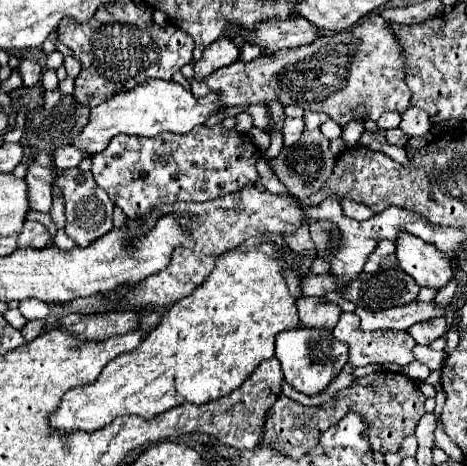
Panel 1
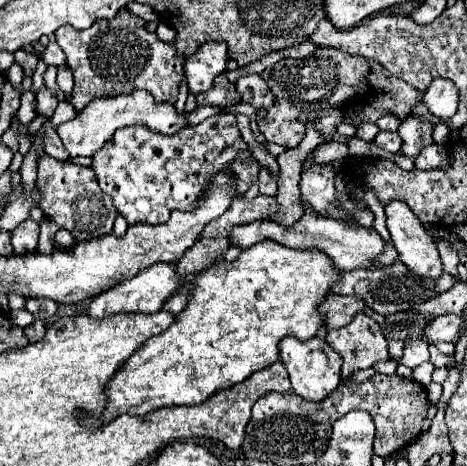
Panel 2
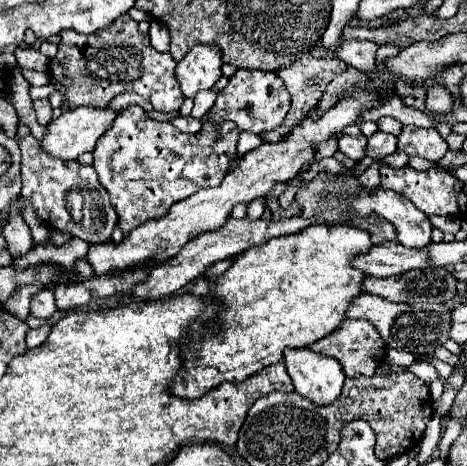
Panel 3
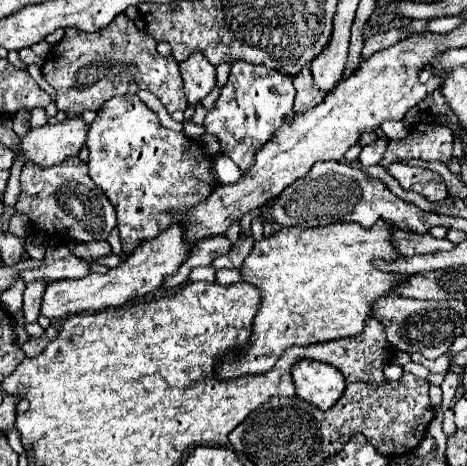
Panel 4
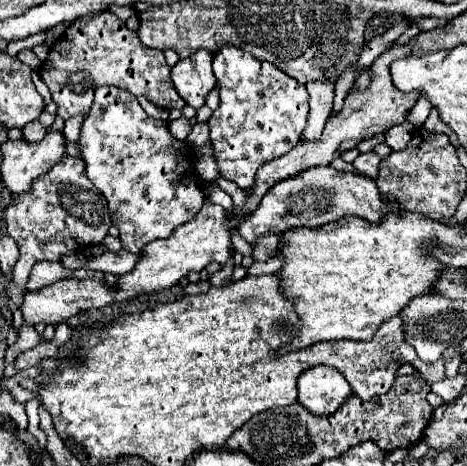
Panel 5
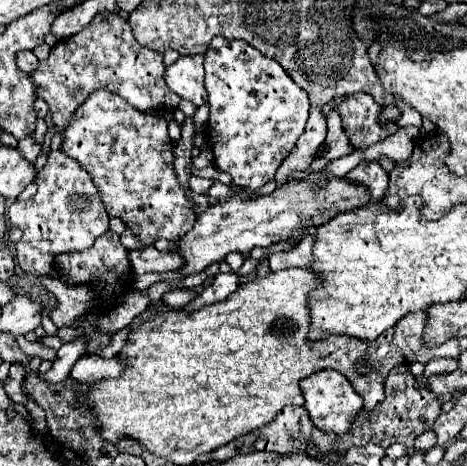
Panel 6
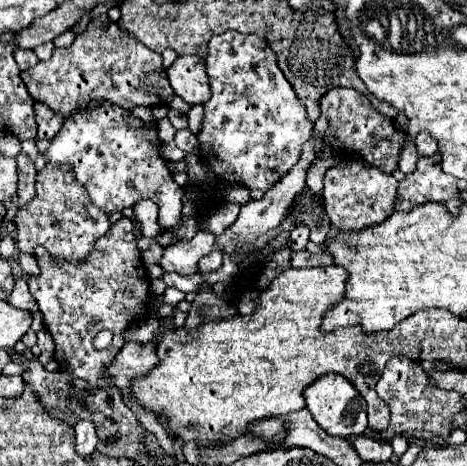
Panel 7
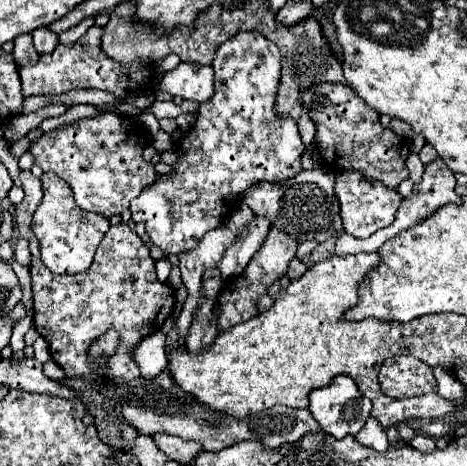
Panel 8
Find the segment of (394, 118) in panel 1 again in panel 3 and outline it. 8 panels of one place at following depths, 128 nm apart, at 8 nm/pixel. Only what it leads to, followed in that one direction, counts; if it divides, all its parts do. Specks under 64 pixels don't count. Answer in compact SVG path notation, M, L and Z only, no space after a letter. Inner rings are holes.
M380 118L378 120L378 128L384 130L384 132L390 132L394 136L398 136L400 130L402 130L402 124L398 120L394 120L394 118Z

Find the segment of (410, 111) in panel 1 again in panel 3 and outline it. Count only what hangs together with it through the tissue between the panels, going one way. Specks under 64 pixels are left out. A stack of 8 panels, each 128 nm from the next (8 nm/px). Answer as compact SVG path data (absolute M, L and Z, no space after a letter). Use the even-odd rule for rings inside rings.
M402 126L398 136L398 150L406 152L408 156L422 156L432 162L438 162L446 150L446 140L436 132L436 128L416 128L416 126Z

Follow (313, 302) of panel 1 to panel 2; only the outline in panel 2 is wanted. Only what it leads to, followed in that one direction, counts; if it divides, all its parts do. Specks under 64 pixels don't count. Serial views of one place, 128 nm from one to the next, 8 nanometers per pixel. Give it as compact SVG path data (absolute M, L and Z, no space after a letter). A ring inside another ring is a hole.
M328 296L328 300L324 300L324 304L320 304L320 312L324 312L324 330L336 330L336 328L344 328L354 314L362 312L362 302L360 298L354 296Z

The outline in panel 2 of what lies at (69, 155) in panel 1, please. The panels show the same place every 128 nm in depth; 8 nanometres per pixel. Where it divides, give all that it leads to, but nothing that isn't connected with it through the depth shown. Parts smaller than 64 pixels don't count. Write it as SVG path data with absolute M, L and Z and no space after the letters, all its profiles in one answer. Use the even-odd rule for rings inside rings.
M46 124L46 130L44 130L44 150L46 150L46 154L52 154L56 160L70 160L68 152L62 146L60 136L48 124Z

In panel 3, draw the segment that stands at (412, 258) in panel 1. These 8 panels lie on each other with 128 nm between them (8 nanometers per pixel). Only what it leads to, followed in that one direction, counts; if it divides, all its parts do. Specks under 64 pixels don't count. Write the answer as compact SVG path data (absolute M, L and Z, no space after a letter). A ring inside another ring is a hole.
M320 174L320 176L316 176L314 180L310 180L310 182L306 182L302 186L302 190L296 194L296 202L302 206L302 218L318 216L326 224L338 224L342 214L348 214L352 210L362 218L366 218L366 216L370 216L374 212L374 214L386 218L396 228L396 240L402 246L421 249L432 242L431 232L433 226L429 217L418 210L408 198L404 198L402 194L396 194L392 190L382 190L382 188L368 190L368 188L360 186L358 178L354 178L354 176Z

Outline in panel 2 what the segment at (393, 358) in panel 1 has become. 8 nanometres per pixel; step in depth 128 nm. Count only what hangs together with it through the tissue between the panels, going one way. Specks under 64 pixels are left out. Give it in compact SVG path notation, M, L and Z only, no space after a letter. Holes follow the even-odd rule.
M356 314L348 326L328 332L326 340L344 358L344 378L356 370L372 368L374 362L390 360L388 342L382 336L380 326L366 314ZM408 337L404 343L403 365L413 369L429 360L428 343Z

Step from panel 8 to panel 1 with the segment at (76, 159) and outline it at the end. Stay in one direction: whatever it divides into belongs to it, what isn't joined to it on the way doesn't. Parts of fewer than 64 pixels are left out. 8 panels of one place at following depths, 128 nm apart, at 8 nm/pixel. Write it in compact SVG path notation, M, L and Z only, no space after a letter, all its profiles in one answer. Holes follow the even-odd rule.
M218 124L214 128L196 126L188 134L164 132L152 138L118 134L104 152L92 158L90 172L96 184L106 190L110 200L132 220L168 202L206 202L256 184L258 158L260 150L250 136L224 130L222 124Z

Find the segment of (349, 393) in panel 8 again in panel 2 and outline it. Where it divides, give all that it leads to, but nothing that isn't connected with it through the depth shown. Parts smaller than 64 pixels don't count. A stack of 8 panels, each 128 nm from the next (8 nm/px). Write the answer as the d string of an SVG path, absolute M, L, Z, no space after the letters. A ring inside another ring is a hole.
M286 336L280 342L280 360L288 370L290 376L290 384L292 390L312 402L320 402L324 400L330 392L334 392L340 384L340 366L342 366L342 356L338 356L338 352L328 346L328 342L320 336L308 338L306 340L296 340L294 336Z

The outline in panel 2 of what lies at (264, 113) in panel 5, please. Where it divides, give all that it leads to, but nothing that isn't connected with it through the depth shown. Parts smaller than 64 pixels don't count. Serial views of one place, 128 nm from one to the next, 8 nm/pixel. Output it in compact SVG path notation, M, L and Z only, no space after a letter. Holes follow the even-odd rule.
M258 74L240 78L236 82L236 88L242 96L242 102L252 104L256 110L266 110L274 104L274 96L272 96L272 92L268 92L270 88L264 84L264 80Z

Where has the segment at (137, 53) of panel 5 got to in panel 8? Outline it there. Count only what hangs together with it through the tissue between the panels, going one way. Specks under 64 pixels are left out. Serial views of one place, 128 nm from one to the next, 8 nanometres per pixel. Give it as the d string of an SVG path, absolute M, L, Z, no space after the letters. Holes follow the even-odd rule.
M92 26L76 44L72 44L72 46L58 44L52 54L40 56L36 66L20 68L22 94L28 98L28 96L36 96L36 94L64 94L64 92L70 92L76 88L106 90L120 100L130 98L130 96L140 96L140 94L152 94L158 84L158 72L156 72L154 62L140 60L136 64L120 64L120 62L112 60L100 48L102 32L104 32L104 28Z

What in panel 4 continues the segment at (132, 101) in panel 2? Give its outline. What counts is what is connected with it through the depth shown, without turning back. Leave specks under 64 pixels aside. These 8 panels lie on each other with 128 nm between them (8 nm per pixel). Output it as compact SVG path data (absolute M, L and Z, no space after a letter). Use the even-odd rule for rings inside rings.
M74 116L58 124L32 128L22 138L20 148L24 152L24 160L48 168L64 162L70 156L78 156L86 144L86 134L88 124L82 120L82 116Z

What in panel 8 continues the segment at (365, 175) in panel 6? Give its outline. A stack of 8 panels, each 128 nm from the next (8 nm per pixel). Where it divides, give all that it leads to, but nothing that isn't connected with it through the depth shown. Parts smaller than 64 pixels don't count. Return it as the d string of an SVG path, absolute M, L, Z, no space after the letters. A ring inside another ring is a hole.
M336 172L336 198L340 202L340 216L344 230L356 238L368 238L376 230L392 224L396 210L402 204L402 198L396 188L388 188L384 184L372 182L360 172Z

